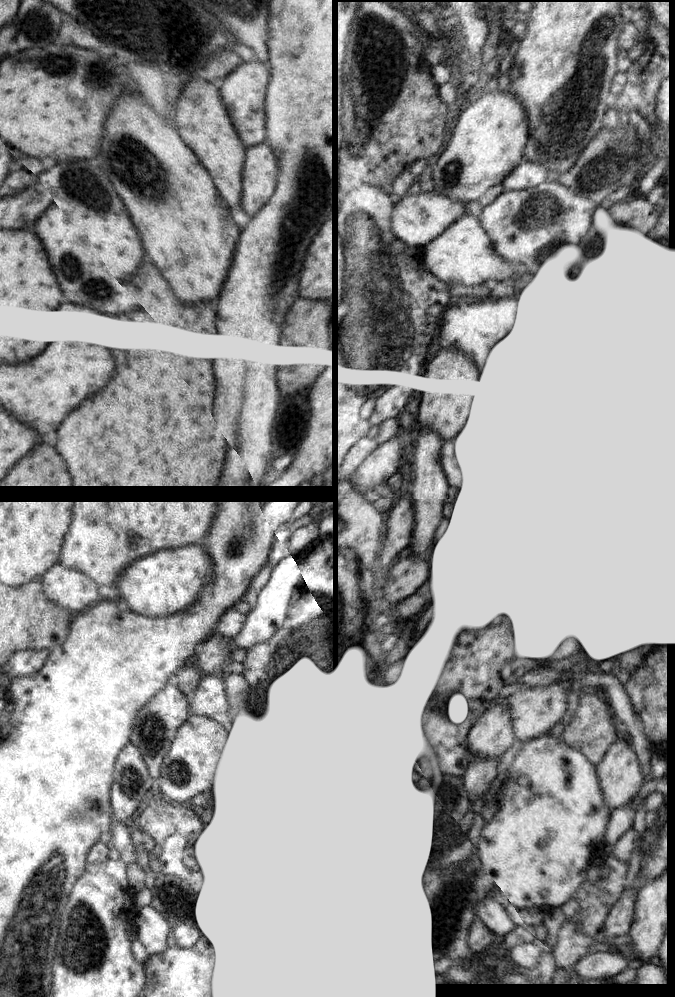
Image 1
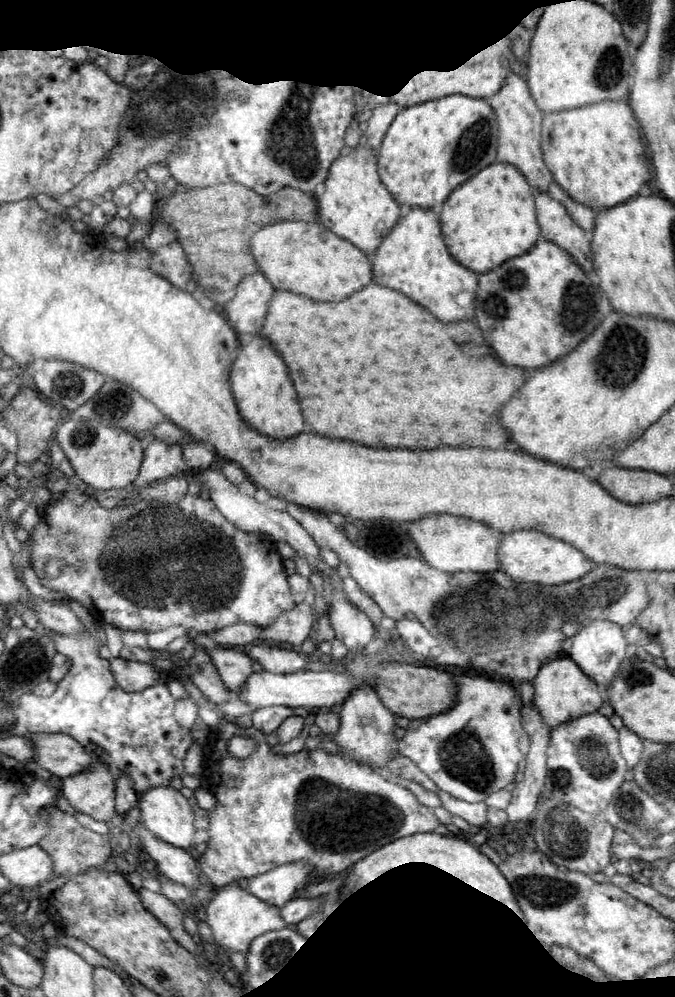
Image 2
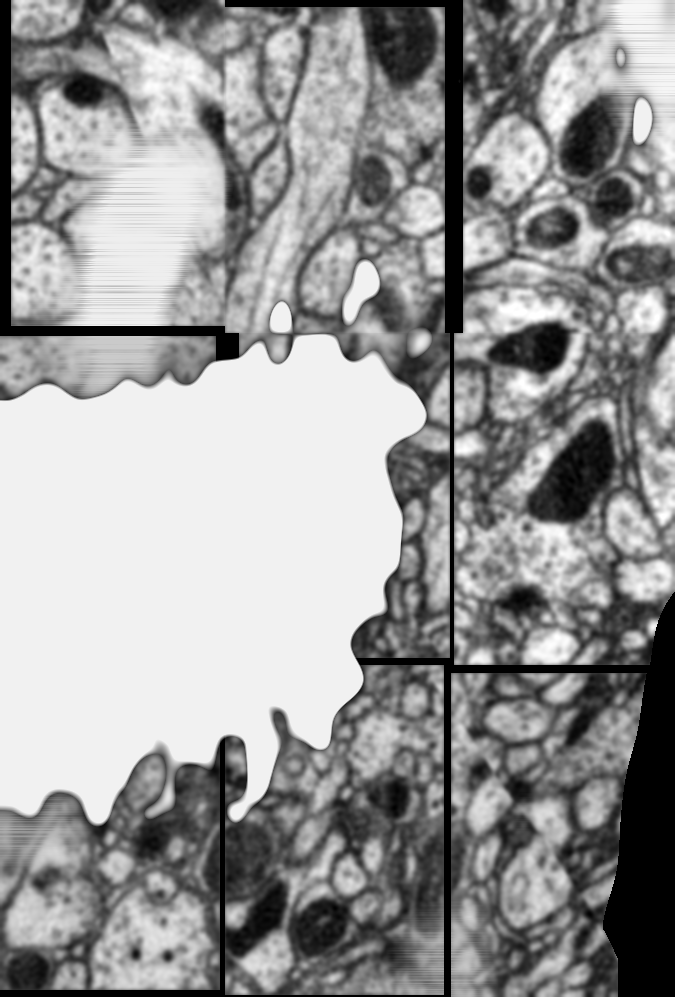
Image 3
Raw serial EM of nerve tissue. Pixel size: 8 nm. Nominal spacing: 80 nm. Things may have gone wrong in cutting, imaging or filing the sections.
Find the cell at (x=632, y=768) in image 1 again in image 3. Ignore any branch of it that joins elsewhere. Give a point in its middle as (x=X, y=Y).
(x=592, y=805)

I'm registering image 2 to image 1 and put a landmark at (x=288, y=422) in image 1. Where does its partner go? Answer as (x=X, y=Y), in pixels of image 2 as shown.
(x=390, y=534)

